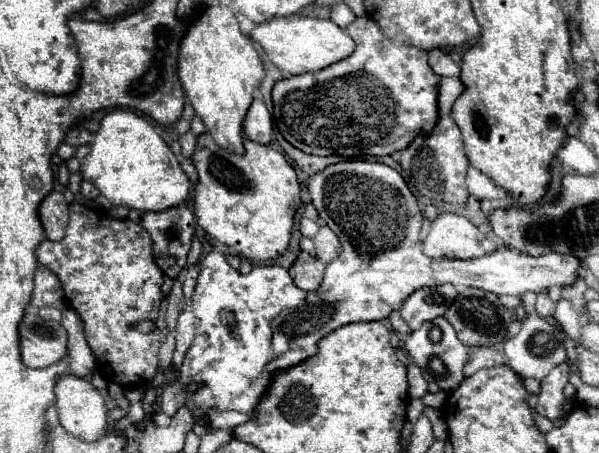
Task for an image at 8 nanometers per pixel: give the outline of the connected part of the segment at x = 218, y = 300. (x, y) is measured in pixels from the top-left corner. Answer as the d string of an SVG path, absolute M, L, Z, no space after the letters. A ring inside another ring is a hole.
M347 160L347 162L339 162L339 164L331 164L327 166L325 170L321 170L319 174L315 174L309 182L309 194L311 194L311 200L319 212L319 218L337 234L339 242L341 242L341 254L327 264L325 268L325 276L323 276L323 282L321 286L317 288L317 292L303 292L299 290L289 272L277 264L257 264L253 266L253 270L249 274L241 274L237 272L225 258L225 254L221 252L209 252L203 256L201 260L201 272L199 272L199 278L197 278L197 286L195 286L195 292L193 292L193 298L191 298L191 306L193 306L193 314L197 318L197 334L195 334L195 340L191 344L191 348L187 350L187 356L185 356L185 362L181 364L181 376L177 380L177 384L183 388L181 390L181 404L187 404L191 408L201 408L205 410L205 414L211 414L211 412L223 412L223 410L239 410L239 412L251 412L261 394L265 392L267 384L269 384L269 376L275 372L275 370L281 370L281 368L287 368L287 366L293 366L293 364L299 364L301 360L317 354L317 344L323 336L327 336L331 330L339 328L339 326L345 326L349 322L359 322L359 320L383 320L387 318L391 312L399 310L401 304L405 302L405 298L415 292L417 288L423 288L423 286L441 286L445 282L449 284L463 284L463 286L473 286L473 288L479 288L479 290L487 290L487 292L493 292L497 296L501 294L515 294L515 296L521 296L525 292L547 292L551 286L569 286L571 282L575 282L577 278L577 268L579 268L579 260L575 256L567 256L567 254L559 254L559 252L551 252L551 254L543 254L543 256L529 256L529 254L521 254L517 252L515 248L497 248L495 252L487 254L487 256L481 256L481 258L473 258L473 260L449 260L449 258L443 258L443 260L433 260L433 258L427 258L421 250L421 240L419 240L419 230L421 230L421 224L425 220L419 204L417 204L417 198L411 194L407 182L403 180L403 176L393 170L391 166L387 164L381 164L381 162L371 162L371 160ZM189 384L199 384L199 388L195 392L191 390L185 390Z

